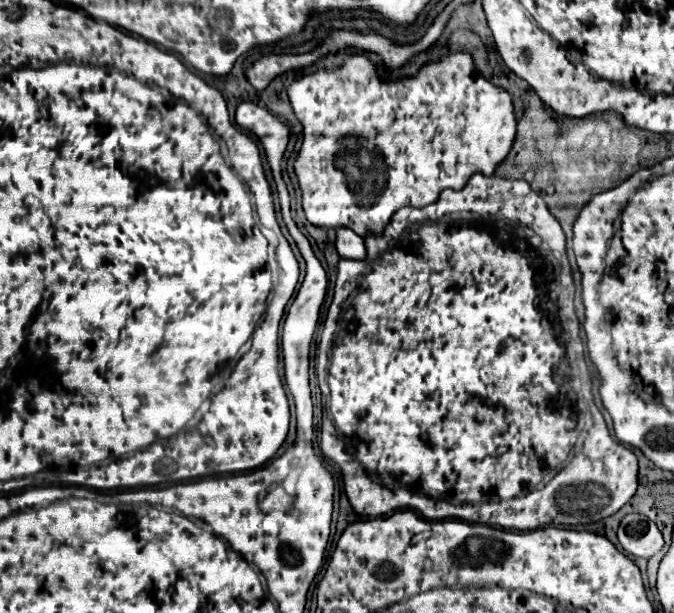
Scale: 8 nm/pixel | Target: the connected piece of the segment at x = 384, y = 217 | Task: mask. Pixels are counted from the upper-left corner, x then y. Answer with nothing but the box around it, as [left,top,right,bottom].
[288,53,516,235]

